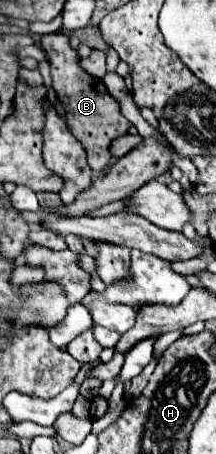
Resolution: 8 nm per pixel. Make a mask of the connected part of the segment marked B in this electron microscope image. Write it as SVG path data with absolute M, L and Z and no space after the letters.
M45 34L41 38L41 46L49 56L51 64L51 80L53 80L53 90L57 92L57 98L63 104L65 110L65 120L69 124L71 134L83 144L87 152L87 162L93 172L103 172L111 164L111 152L109 146L115 138L125 136L129 128L133 126L123 114L119 100L109 94L105 84L93 76L89 76L77 62L75 50L69 46L69 36L65 34Z

